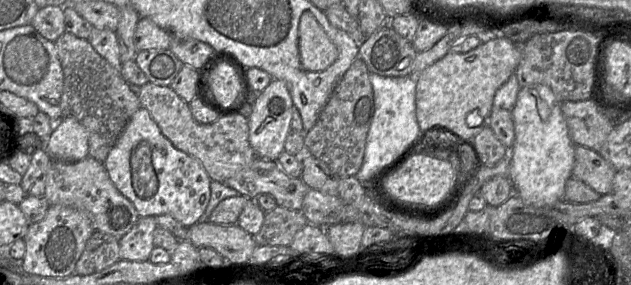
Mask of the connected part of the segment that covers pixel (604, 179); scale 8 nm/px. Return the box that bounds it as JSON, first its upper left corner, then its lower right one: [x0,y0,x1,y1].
[572,146,615,195]

